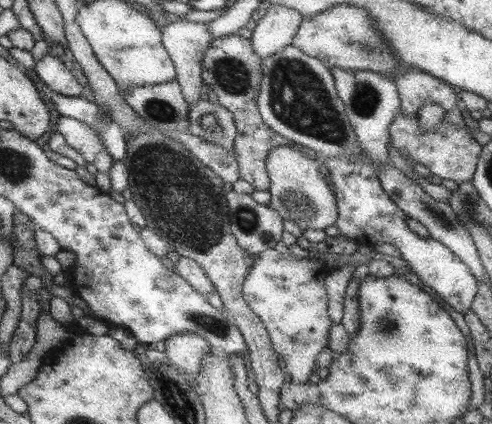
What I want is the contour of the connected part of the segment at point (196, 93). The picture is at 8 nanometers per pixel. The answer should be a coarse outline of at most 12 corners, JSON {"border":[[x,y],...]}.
{"border":[[182,19],[162,27],[185,99],[200,100],[208,24]]}

